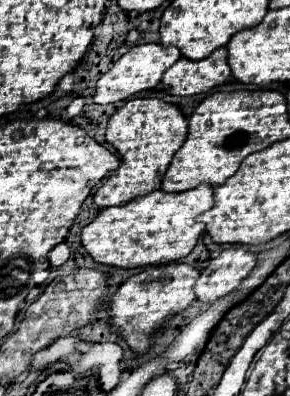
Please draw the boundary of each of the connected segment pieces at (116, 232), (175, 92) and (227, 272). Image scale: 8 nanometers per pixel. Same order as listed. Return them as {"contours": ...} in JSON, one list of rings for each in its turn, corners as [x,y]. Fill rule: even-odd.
{"contours":[[[[209,184],[181,194],[155,190],[125,206],[99,210],[97,218],[81,230],[81,244],[97,264],[105,266],[137,268],[177,262],[195,248],[205,230],[205,224],[197,222],[197,216],[209,208],[213,208],[213,188]]],[[[217,48],[207,60],[191,62],[179,58],[163,74],[163,90],[171,96],[195,96],[225,84],[231,78],[231,68],[227,64],[227,48]]],[[[241,248],[223,250],[201,270],[201,278],[195,284],[197,300],[211,304],[221,296],[227,296],[241,284],[241,280],[249,276],[253,268],[255,254],[245,252]]]]}

